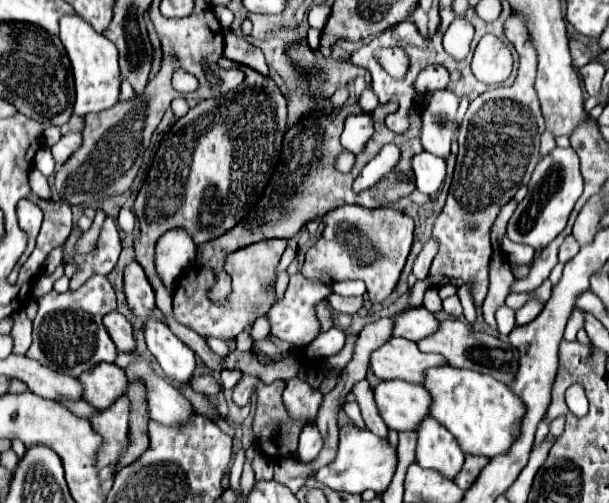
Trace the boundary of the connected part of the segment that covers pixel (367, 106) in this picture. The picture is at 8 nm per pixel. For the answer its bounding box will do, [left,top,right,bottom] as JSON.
[359,89,379,113]

